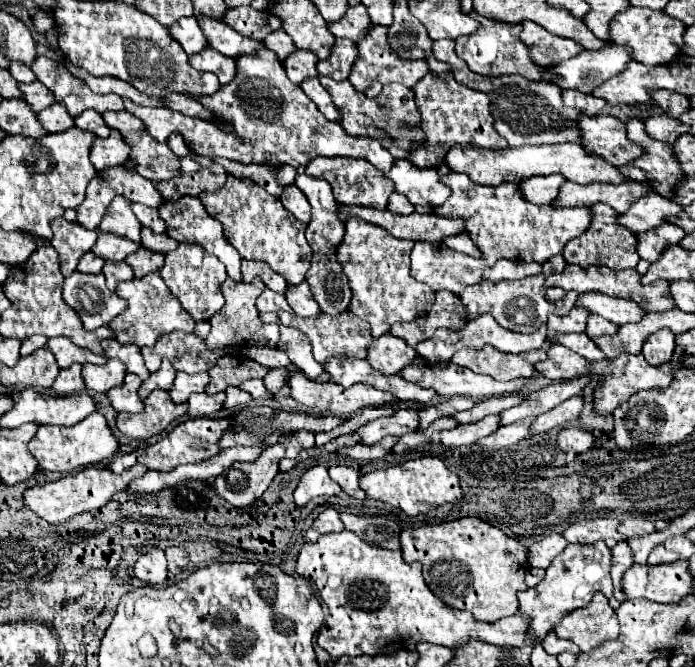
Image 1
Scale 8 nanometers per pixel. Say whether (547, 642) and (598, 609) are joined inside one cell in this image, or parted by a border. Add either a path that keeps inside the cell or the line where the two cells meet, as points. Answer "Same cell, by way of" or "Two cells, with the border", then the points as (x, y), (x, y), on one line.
Two cells, with the border (553, 630), (554, 633), (558, 635), (558, 637), (561, 637), (562, 639), (569, 639), (576, 643), (576, 645), (580, 648), (581, 652)

